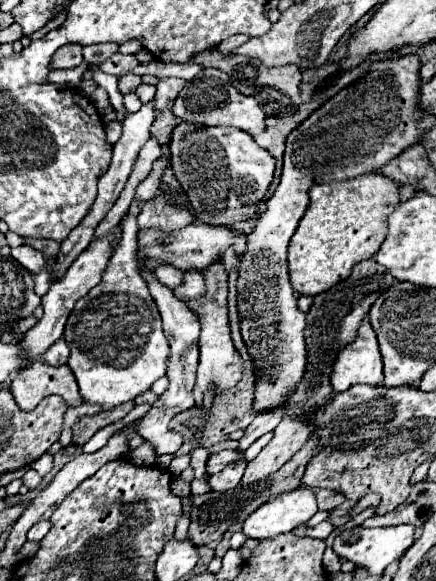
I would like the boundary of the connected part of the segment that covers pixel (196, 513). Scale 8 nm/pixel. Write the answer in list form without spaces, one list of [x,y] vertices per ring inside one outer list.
[[[309,438],[305,442],[305,446],[281,468],[277,470],[273,476],[269,476],[267,480],[261,480],[257,484],[251,484],[247,488],[243,486],[237,486],[235,490],[229,490],[229,492],[223,492],[223,494],[217,494],[217,492],[209,492],[209,494],[203,494],[203,496],[193,496],[191,498],[191,526],[189,526],[189,538],[197,544],[197,546],[209,546],[209,548],[215,548],[223,534],[227,532],[227,528],[235,522],[245,522],[245,518],[261,504],[267,502],[267,498],[271,496],[279,496],[283,492],[289,492],[293,488],[299,488],[301,484],[301,476],[305,472],[305,464],[309,462],[309,456],[313,454],[313,448],[317,448],[313,444],[313,438]]]

